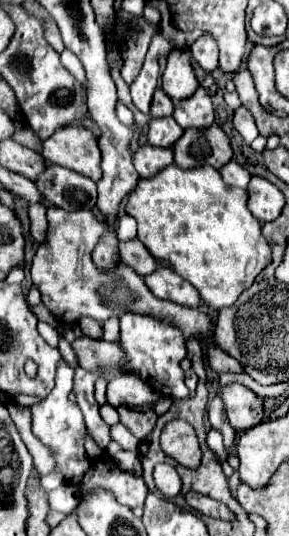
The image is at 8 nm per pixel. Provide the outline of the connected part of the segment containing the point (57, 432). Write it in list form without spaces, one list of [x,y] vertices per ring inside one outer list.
[[[61,358],[57,364],[53,392],[45,400],[41,400],[41,404],[31,406],[33,434],[51,450],[51,456],[55,460],[55,472],[63,474],[63,478],[67,478],[69,484],[75,484],[75,480],[79,480],[79,490],[83,492],[83,496],[89,494],[91,490],[107,488],[119,504],[125,504],[129,508],[143,506],[147,496],[147,486],[143,478],[139,474],[119,468],[117,462],[105,450],[101,450],[101,446],[89,436],[79,406],[75,402],[69,402],[67,398],[73,388],[71,382],[73,382],[73,368],[65,364],[65,360]]]

